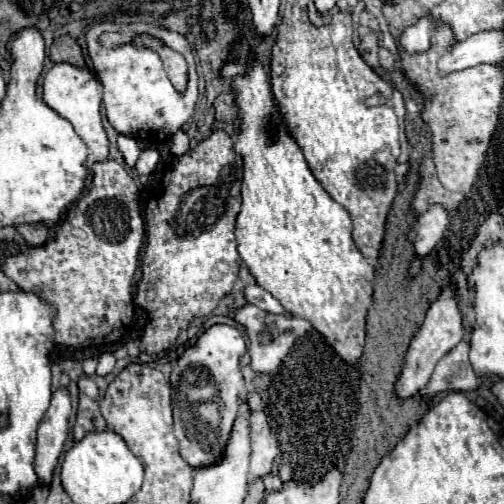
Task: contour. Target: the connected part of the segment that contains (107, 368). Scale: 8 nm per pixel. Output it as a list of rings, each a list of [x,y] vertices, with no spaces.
[[[104,352],[104,354],[100,354],[100,358],[98,358],[96,374],[98,374],[98,376],[108,376],[108,374],[114,370],[114,366],[116,366],[116,358],[114,358],[110,352]]]

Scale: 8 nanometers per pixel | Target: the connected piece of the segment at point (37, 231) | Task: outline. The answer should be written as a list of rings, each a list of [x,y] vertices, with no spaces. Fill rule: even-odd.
[[[20,224],[16,226],[16,230],[22,234],[22,238],[28,244],[34,244],[34,246],[40,246],[40,242],[46,242],[50,232],[44,224]]]

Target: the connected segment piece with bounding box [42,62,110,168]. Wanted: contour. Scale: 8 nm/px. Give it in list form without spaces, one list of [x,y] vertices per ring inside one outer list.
[[[54,64],[48,70],[48,76],[44,78],[42,84],[42,100],[54,110],[58,112],[62,118],[66,118],[78,136],[82,136],[84,144],[88,146],[88,158],[86,158],[86,168],[92,168],[96,162],[104,162],[108,160],[108,150],[110,150],[110,142],[106,138],[106,132],[102,128],[102,116],[100,116],[100,100],[102,100],[102,86],[100,82],[82,68],[76,68],[72,64]]]

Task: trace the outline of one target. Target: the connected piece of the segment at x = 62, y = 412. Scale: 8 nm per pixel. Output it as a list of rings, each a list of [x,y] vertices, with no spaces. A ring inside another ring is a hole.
[[[60,388],[52,394],[50,408],[38,426],[36,456],[34,456],[38,486],[50,486],[52,482],[52,472],[68,434],[68,416],[70,416],[70,396],[66,390]]]

